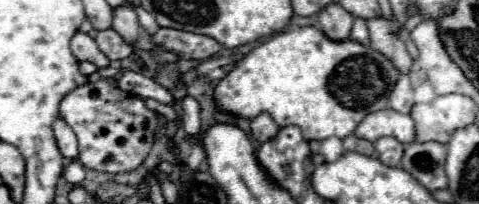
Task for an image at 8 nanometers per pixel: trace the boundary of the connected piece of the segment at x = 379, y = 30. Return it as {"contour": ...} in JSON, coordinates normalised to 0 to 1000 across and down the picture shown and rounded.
{"contour":[[[779,88],[766,108],[770,167],[775,167],[775,225],[791,245],[804,284],[816,284],[816,314],[837,353],[854,363],[862,324],[862,284],[854,275],[846,235],[846,196],[829,186],[829,147],[816,98],[804,88]]]}

